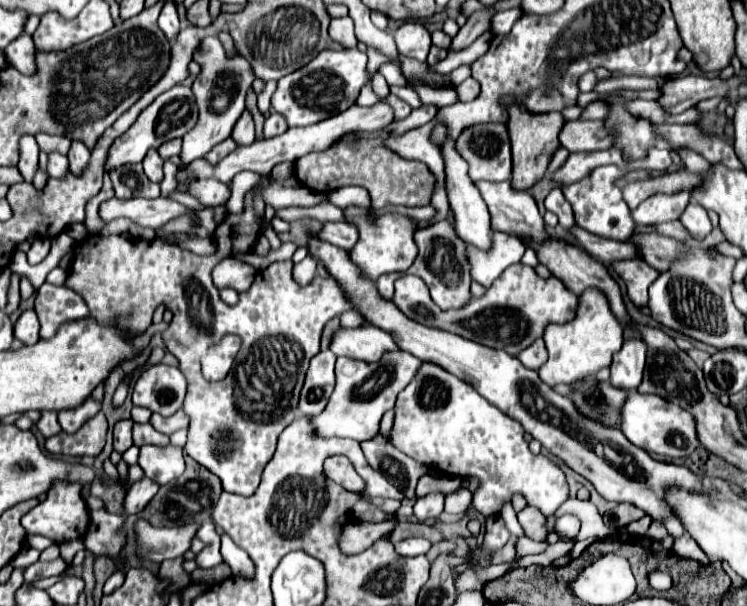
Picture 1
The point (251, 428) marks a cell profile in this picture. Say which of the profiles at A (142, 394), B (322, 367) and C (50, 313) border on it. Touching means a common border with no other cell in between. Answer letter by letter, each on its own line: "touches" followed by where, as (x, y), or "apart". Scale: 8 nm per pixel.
A: touches (186, 387)
B: touches (304, 381)
C: touches (80, 296)

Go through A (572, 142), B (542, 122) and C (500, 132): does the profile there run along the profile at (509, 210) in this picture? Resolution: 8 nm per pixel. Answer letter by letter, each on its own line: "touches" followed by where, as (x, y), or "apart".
A: apart
B: touches (516, 189)
C: touches (491, 180)

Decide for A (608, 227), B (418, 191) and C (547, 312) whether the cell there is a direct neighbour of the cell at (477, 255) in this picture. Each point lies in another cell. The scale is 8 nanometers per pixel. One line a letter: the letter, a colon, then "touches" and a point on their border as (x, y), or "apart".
A: apart
B: apart
C: touches (502, 273)

